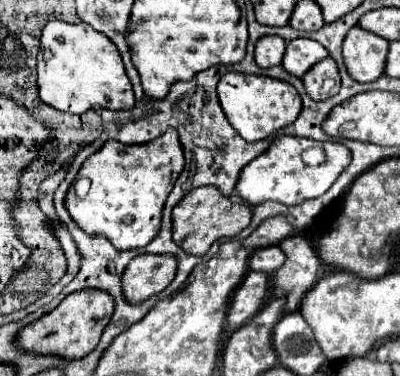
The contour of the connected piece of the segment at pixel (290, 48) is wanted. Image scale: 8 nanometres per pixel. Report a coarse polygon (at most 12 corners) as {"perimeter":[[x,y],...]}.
{"perimeter":[[301,37],[287,45],[283,67],[303,77],[329,51]]}

